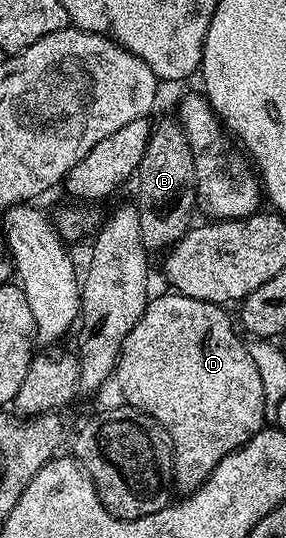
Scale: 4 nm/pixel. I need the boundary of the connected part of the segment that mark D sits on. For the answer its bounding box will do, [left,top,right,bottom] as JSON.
[114,292,269,492]

